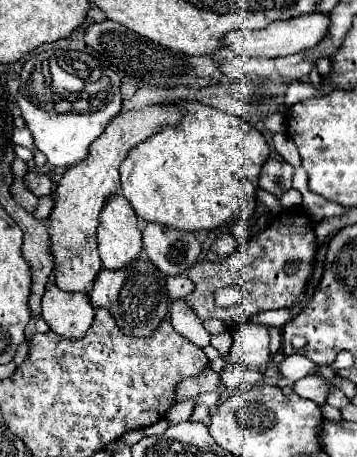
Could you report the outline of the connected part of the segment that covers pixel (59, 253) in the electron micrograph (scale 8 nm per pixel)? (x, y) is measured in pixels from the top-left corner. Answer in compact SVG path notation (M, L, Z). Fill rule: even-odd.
M150 105L140 111L130 111L124 115L114 117L102 137L90 145L90 153L86 161L70 167L56 187L56 201L54 209L48 217L48 233L50 233L50 253L54 257L54 277L56 285L62 291L78 291L88 293L90 285L94 283L96 273L102 269L98 257L98 243L96 243L96 227L98 215L106 199L120 189L118 165L126 157L126 153L142 143L146 137L154 135L164 125L178 125L180 111L174 105Z

